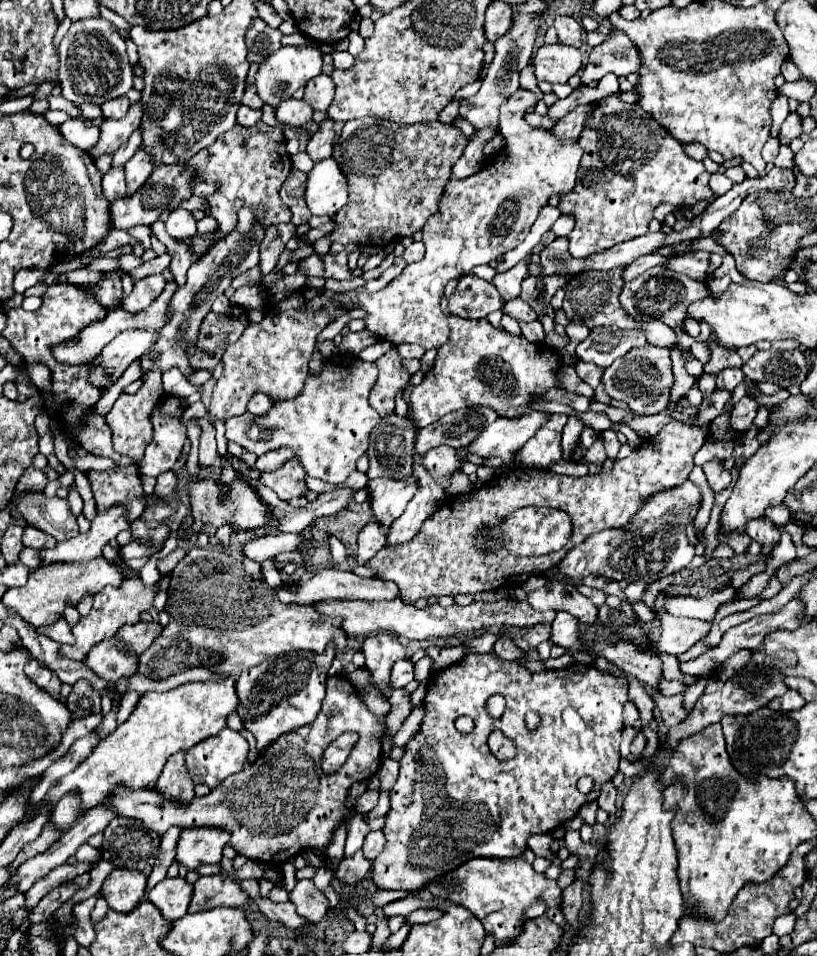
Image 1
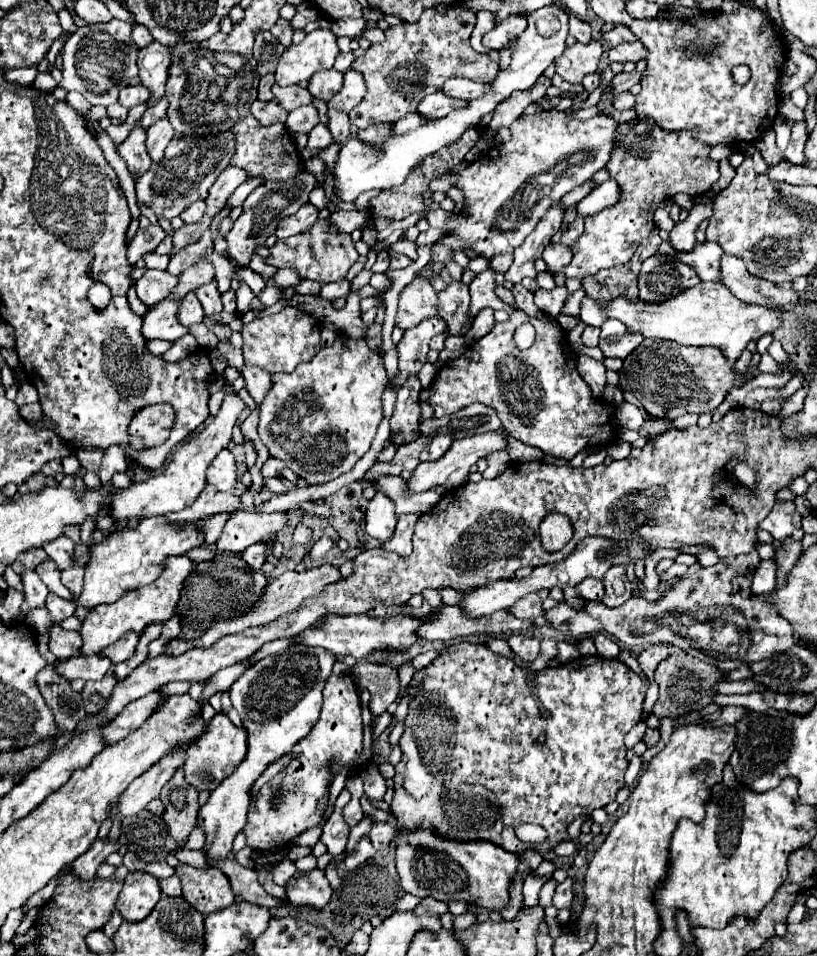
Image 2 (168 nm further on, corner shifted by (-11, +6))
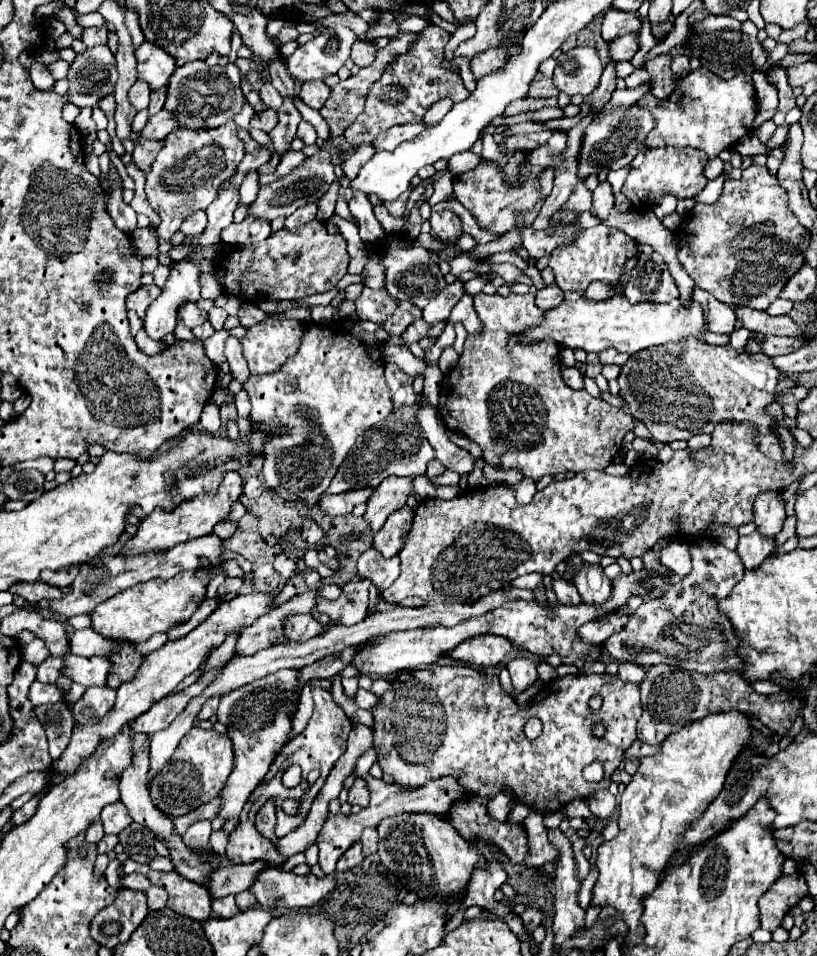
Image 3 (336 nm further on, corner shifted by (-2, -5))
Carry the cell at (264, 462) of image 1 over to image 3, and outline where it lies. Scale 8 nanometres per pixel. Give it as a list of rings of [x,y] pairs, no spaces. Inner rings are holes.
[[[250,477],[244,485],[244,495],[246,497],[260,497],[264,493],[264,483],[258,477]]]

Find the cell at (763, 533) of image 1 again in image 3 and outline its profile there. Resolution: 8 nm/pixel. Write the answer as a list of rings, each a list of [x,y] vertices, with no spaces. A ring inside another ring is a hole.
[[[760,493],[754,503],[754,523],[758,527],[758,533],[764,537],[776,537],[782,531],[786,513],[784,513],[784,501],[782,495],[776,493]]]

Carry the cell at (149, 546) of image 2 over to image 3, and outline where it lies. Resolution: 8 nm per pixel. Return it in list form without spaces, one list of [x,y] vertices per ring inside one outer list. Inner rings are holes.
[[[228,471],[214,495],[198,495],[194,499],[182,501],[174,511],[164,511],[164,509],[152,511],[144,521],[138,523],[136,535],[130,541],[126,541],[120,555],[122,557],[138,557],[138,555],[148,555],[148,553],[162,553],[162,551],[166,551],[178,543],[184,543],[188,539],[210,535],[214,525],[218,521],[226,519],[226,515],[230,513],[230,505],[238,499],[240,493],[242,493],[240,475],[236,471]]]

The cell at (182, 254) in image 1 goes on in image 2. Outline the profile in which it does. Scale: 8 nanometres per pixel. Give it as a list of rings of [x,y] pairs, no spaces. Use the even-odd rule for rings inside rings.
[[[211,282],[211,284],[205,284],[203,288],[199,288],[199,292],[195,292],[205,308],[205,314],[207,316],[213,316],[213,314],[219,314],[223,312],[223,304],[221,304],[221,294],[217,290],[217,282]]]

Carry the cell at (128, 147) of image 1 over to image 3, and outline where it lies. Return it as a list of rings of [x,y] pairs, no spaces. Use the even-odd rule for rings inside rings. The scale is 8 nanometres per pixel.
[[[162,87],[158,91],[152,91],[152,99],[150,99],[150,105],[148,105],[150,115],[156,115],[158,111],[162,111],[164,101],[166,101],[166,87]]]

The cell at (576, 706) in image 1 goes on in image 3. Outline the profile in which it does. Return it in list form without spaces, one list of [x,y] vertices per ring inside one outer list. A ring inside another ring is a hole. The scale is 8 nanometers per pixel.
[[[432,665],[428,669],[404,671],[396,677],[394,689],[386,691],[380,697],[380,703],[372,709],[374,715],[374,747],[378,749],[378,761],[384,773],[392,775],[394,783],[402,783],[402,787],[422,787],[430,779],[454,777],[458,783],[466,787],[466,793],[472,795],[462,799],[462,803],[454,803],[446,813],[452,827],[466,839],[476,845],[478,841],[486,845],[494,845],[514,865],[524,865],[530,855],[526,827],[522,823],[512,821],[496,821],[488,815],[488,799],[496,793],[510,789],[520,803],[528,809],[534,809],[542,815],[554,815],[562,811],[572,801],[590,799],[598,789],[608,789],[612,779],[612,771],[620,767],[622,753],[636,739],[636,721],[642,713],[640,707],[640,689],[636,683],[624,683],[618,675],[566,675],[556,677],[542,685],[540,693],[528,703],[526,709],[520,711],[516,701],[506,693],[498,681],[498,675],[490,675],[486,671],[478,671],[468,665]],[[592,695],[602,695],[602,709],[590,709],[588,701]],[[530,717],[538,717],[544,725],[542,735],[536,741],[528,741],[524,735],[524,725]],[[602,723],[606,727],[604,737],[596,737],[592,733],[594,725]],[[592,761],[600,761],[604,765],[604,779],[600,783],[588,783],[582,777],[582,769]]]

